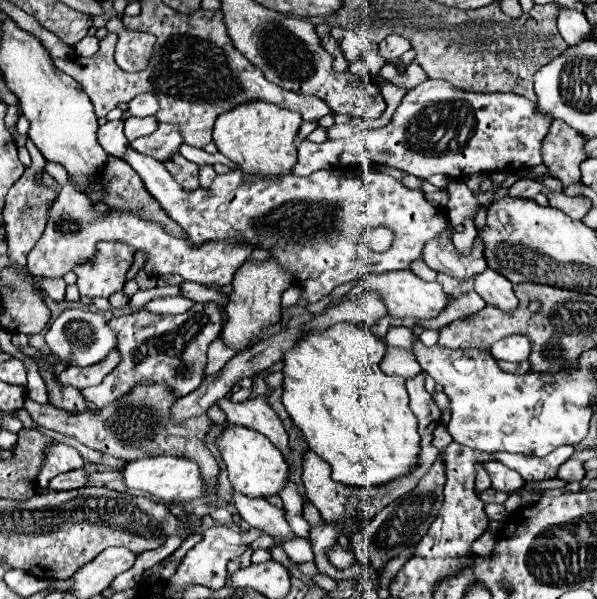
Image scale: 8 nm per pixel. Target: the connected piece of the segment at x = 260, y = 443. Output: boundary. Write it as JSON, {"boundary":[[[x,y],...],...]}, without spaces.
{"boundary":[[[227,425],[223,433],[215,439],[221,461],[227,465],[231,485],[249,497],[267,497],[283,489],[287,479],[287,463],[281,451],[259,431],[243,425]]]}

